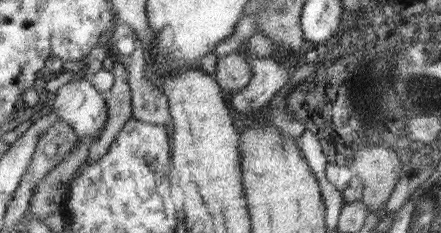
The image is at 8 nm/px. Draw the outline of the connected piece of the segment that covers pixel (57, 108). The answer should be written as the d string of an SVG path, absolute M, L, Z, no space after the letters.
M74 79L62 85L50 114L68 123L80 139L102 132L107 123L107 101L90 79Z

